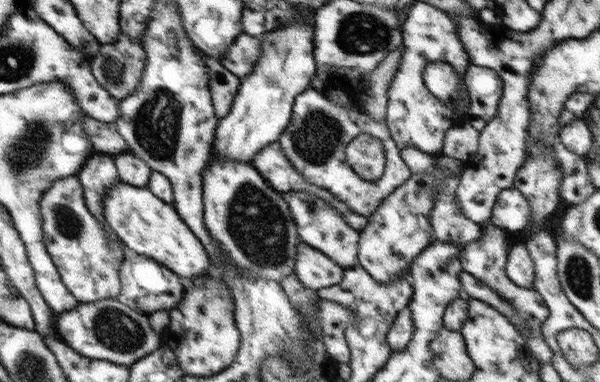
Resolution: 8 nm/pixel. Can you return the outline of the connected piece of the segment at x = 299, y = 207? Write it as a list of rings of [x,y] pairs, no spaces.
[[[286,192],[284,194],[289,203],[291,215],[294,216],[295,223],[298,224],[298,234],[302,243],[307,243],[323,254],[331,257],[339,266],[346,269],[353,269],[358,264],[358,242],[361,232],[349,226],[343,215],[335,210],[331,203],[317,195],[309,192]]]

